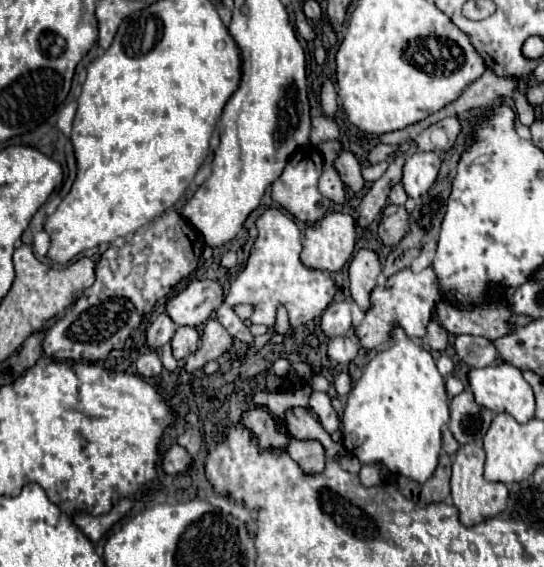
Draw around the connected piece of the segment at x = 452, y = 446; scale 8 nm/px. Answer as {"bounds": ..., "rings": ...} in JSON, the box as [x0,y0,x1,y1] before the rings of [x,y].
{"bounds":[442,426,458,456],"rings":[[[448,426],[442,428],[442,448],[444,448],[450,456],[458,450],[458,442],[454,440],[454,436],[452,436],[452,432],[448,430]]]}

